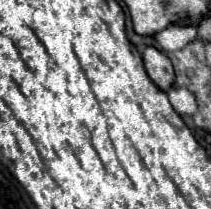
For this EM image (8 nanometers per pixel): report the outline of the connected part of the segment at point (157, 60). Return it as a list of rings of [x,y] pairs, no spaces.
[[[145,48],[145,54],[143,54],[143,64],[145,64],[145,70],[149,74],[149,78],[153,80],[153,84],[167,92],[173,84],[175,84],[175,72],[173,72],[173,66],[169,62],[169,58],[159,52],[157,48]]]

